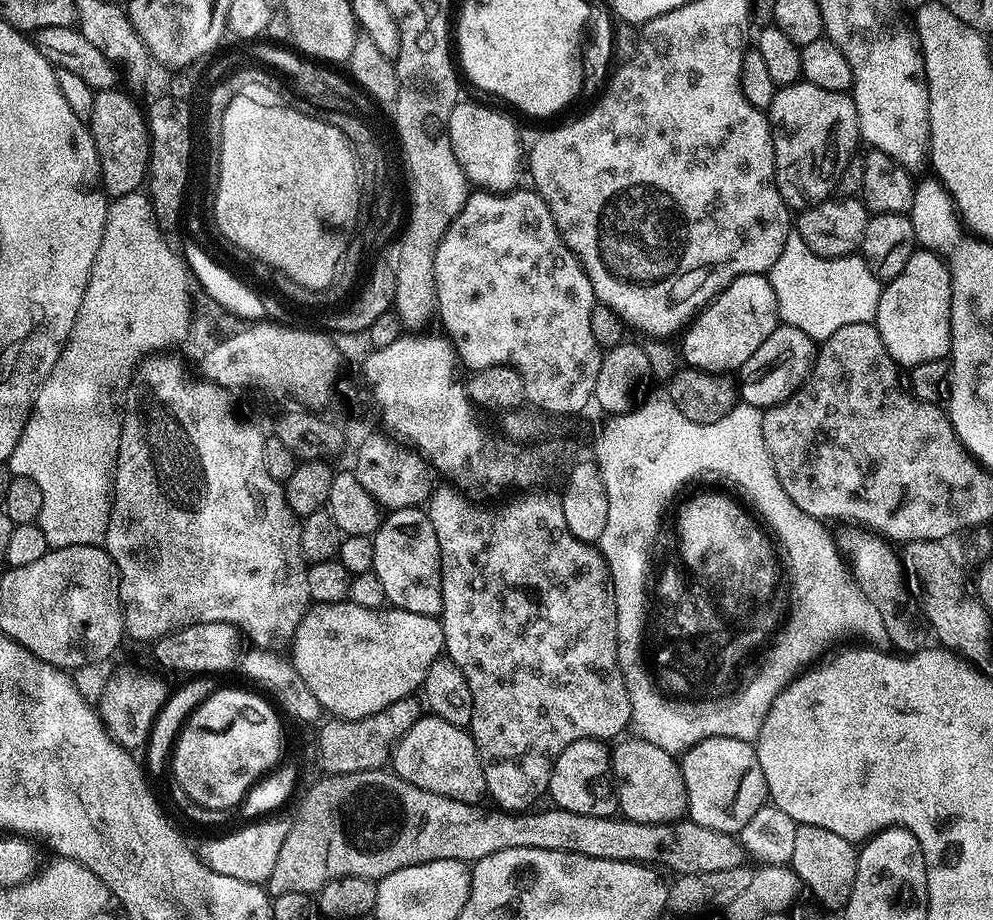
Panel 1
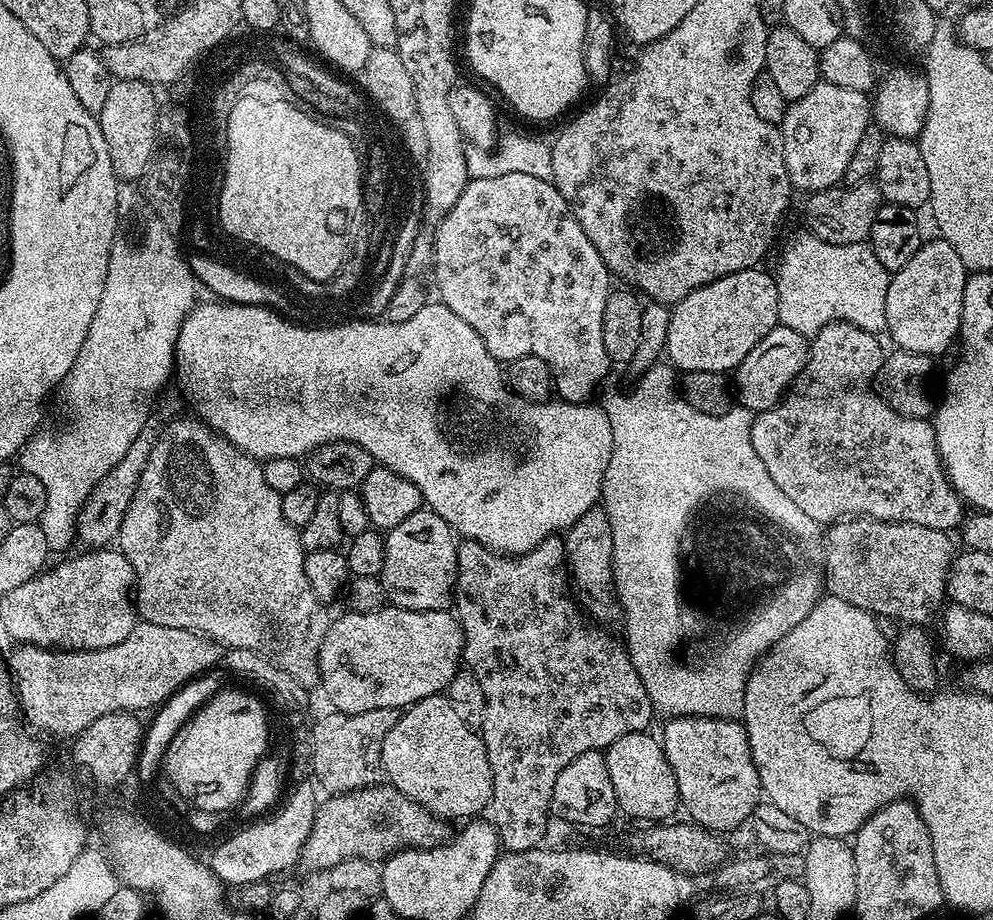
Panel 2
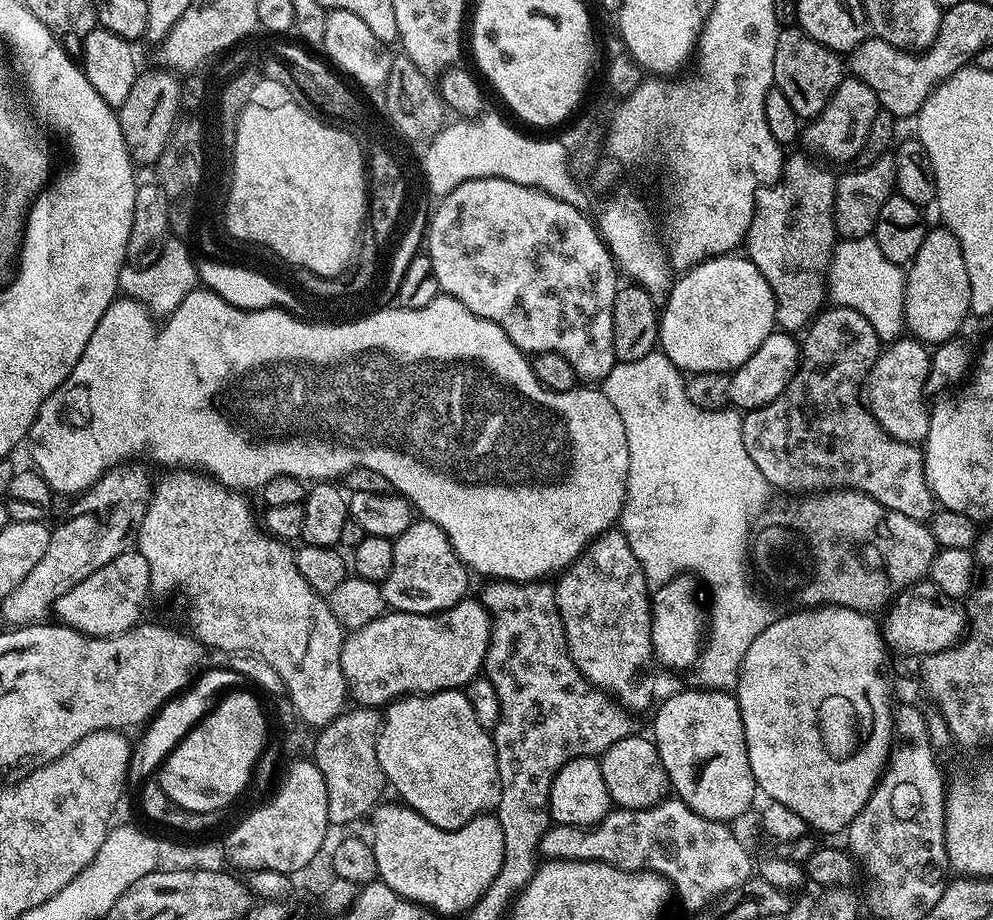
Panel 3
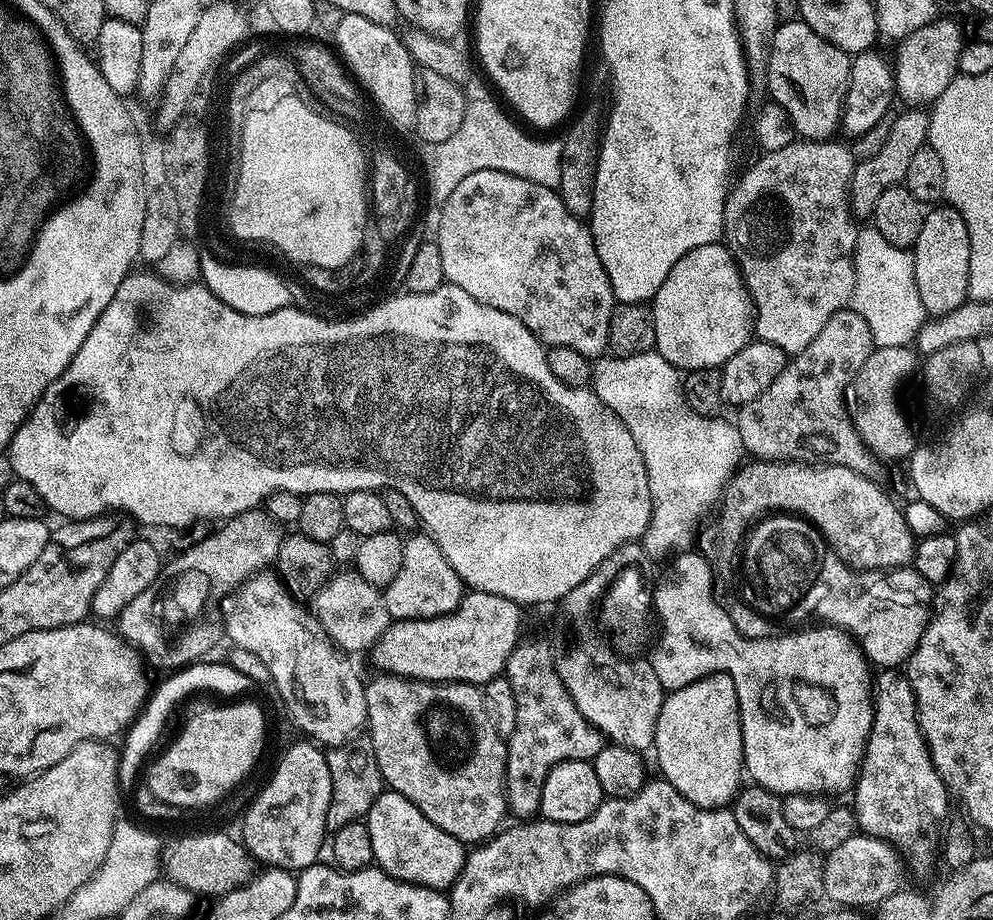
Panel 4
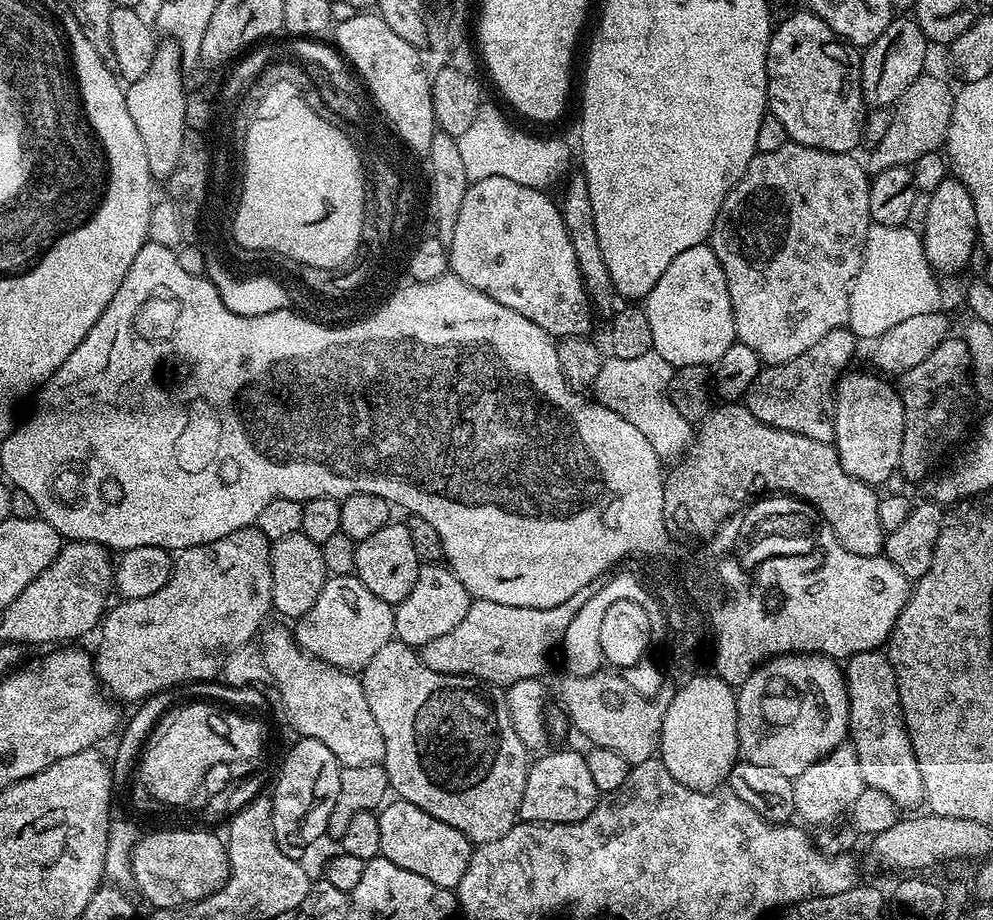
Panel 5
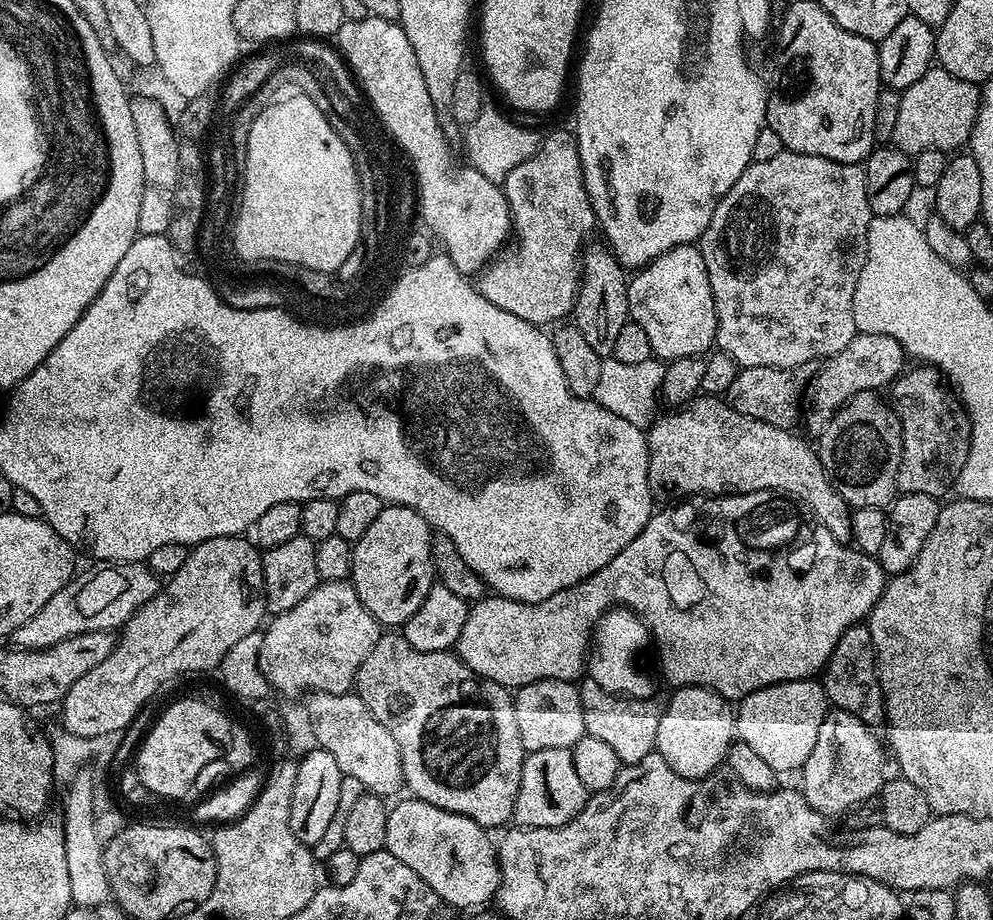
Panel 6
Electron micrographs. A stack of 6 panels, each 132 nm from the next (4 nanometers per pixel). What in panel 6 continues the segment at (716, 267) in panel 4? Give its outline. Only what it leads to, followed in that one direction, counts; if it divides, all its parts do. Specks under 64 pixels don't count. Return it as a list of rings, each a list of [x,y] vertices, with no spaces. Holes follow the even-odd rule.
[[[683,244],[654,258],[654,262],[639,269],[627,283],[631,323],[642,326],[646,338],[650,338],[655,359],[671,362],[678,358],[703,357],[715,345],[714,294],[710,290],[706,262],[696,244]]]

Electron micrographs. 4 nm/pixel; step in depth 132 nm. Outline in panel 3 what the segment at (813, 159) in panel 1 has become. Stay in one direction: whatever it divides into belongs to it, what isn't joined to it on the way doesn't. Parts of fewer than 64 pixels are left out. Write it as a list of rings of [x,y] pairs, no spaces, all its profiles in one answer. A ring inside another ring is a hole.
[[[848,74],[840,81],[838,90],[830,98],[830,102],[811,121],[812,124],[803,129],[803,143],[808,143],[813,153],[832,160],[855,161],[858,150],[862,150],[862,142],[866,142],[866,134],[870,134],[870,125],[874,122],[874,114],[882,111],[874,90],[864,80]]]

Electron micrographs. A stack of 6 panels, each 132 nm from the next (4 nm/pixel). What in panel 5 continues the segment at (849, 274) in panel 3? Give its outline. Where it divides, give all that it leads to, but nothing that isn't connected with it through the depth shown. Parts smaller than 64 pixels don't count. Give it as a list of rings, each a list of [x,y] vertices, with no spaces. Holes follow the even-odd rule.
[[[872,224],[866,234],[862,266],[858,270],[856,280],[852,283],[850,294],[850,310],[847,327],[859,336],[861,341],[872,340],[884,336],[898,322],[910,318],[914,314],[926,314],[937,307],[936,288],[932,285],[934,273],[928,267],[924,257],[924,246],[919,235],[908,228],[887,228],[881,224]]]

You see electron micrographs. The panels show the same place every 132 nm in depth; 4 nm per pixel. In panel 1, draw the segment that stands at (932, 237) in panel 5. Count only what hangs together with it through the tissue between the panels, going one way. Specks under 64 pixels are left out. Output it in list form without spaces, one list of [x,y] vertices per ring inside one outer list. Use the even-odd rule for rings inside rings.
[[[927,250],[910,254],[902,274],[881,287],[874,323],[897,365],[910,370],[922,362],[945,359],[952,346],[952,275],[944,257]]]

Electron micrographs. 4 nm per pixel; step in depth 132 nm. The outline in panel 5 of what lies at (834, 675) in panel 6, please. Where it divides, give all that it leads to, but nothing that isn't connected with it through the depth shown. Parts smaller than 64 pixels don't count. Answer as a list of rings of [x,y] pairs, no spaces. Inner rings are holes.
[[[881,651],[853,652],[843,665],[844,682],[848,686],[850,728],[854,733],[854,747],[858,766],[862,770],[864,787],[881,791],[893,800],[897,808],[916,808],[926,800],[922,770],[904,725],[904,711],[900,705],[900,691],[892,660]],[[848,664],[848,665],[847,665]]]

